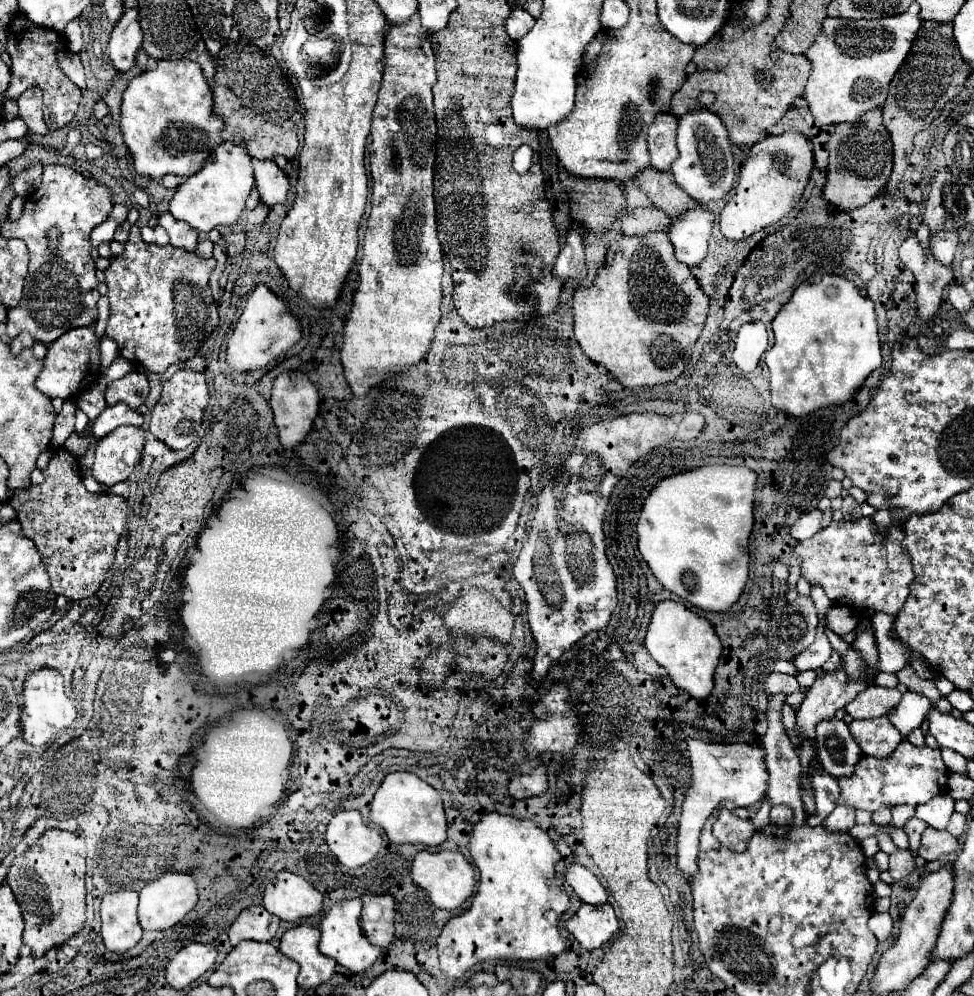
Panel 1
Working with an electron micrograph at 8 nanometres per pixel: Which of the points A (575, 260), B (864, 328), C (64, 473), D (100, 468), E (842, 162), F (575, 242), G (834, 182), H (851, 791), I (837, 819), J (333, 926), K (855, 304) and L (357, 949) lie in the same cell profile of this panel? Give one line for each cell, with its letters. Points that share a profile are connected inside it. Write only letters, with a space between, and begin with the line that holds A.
A F
B K
C
D
E G
H
I
J L

